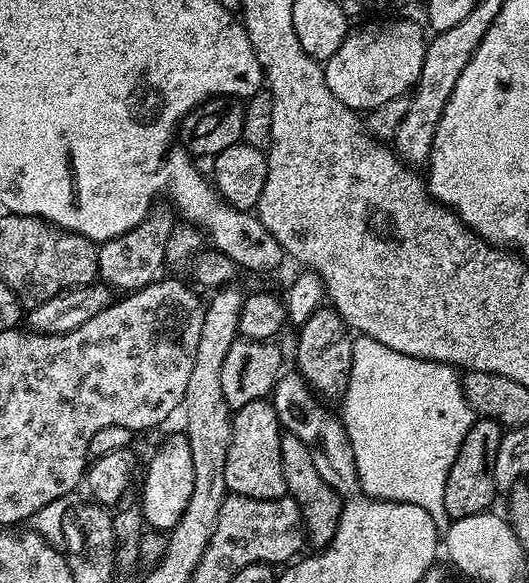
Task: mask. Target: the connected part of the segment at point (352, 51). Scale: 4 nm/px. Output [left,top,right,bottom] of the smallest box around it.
[323,18,429,112]

